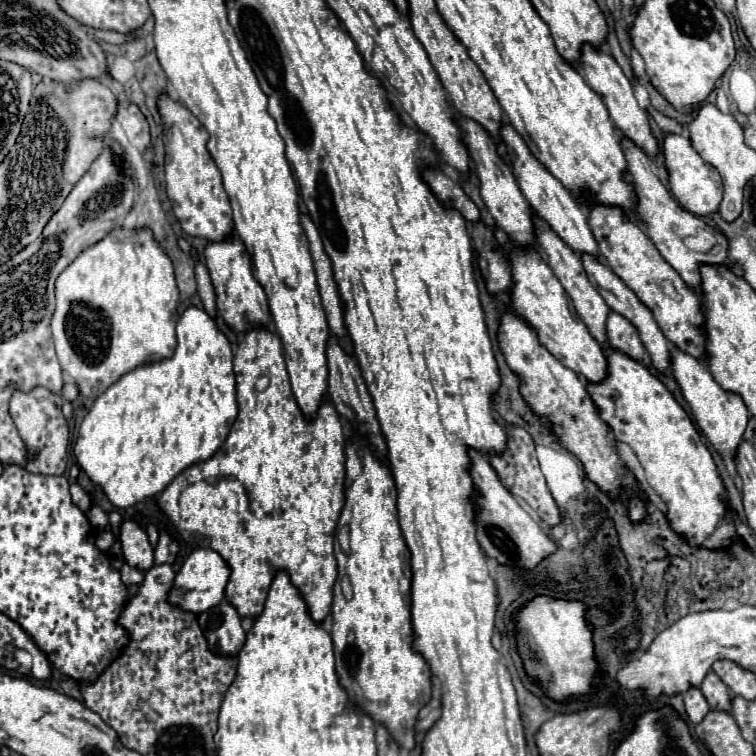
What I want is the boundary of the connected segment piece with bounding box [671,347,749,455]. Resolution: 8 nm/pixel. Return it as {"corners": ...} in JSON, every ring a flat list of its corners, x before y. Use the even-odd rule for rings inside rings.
{"corners":[[677,347,671,349,671,373,681,389,681,395,685,397,685,401,689,403,695,423,699,425,699,429,703,431,703,435,707,437,707,441,719,451,727,451,729,455,735,455,737,445,741,443,743,431,747,427,749,421,749,411,743,403,743,399,737,393,725,391,721,389,721,385,711,377,709,369,705,367,705,363]]}

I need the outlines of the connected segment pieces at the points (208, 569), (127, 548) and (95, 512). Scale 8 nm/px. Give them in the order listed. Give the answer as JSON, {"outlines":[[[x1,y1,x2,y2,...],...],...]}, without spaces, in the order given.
{"outlines":[[[195,549,187,561,183,563,183,567,179,569,173,587,167,595,167,601,173,607,179,607,183,611,191,611,191,613,203,613,211,607,215,607,223,597,225,597,225,585,229,579,229,567,227,563,221,559,219,553,215,553,213,549]],[[123,521,119,539,123,545,123,555,125,555,127,565,131,565,139,571,147,571,155,565,153,563,153,547,149,545,145,531,137,523]],[[93,505,85,515,87,515,89,523,91,523,95,529,105,529,105,527,107,527,107,523,109,523,107,513,105,513,101,507,97,507,97,505]]]}

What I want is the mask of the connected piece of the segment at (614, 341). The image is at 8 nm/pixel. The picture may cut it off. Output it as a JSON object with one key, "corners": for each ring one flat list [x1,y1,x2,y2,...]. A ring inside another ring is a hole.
{"corners":[[611,311,607,317,607,339,609,339,609,347,623,351,637,361,645,357,645,347,639,339,637,329,623,315,615,311]]}

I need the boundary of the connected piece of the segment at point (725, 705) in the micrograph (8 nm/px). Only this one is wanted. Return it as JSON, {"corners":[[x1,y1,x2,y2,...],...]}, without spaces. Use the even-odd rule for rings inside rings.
{"corners":[[709,671,699,687,707,699,707,703,711,705,711,709,719,709,719,711,731,711,731,693,729,687,717,677,715,671]]}

